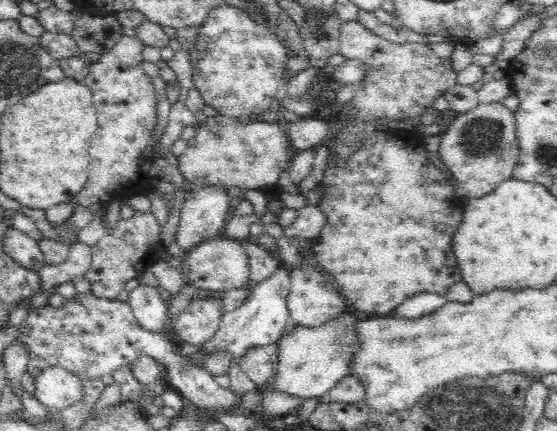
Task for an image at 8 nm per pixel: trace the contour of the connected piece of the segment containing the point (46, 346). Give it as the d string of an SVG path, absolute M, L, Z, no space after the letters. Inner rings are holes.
M78 293L74 297L67 298L60 308L53 308L50 305L43 308L32 308L28 310L28 316L20 325L20 336L17 340L22 345L26 345L30 351L30 362L28 362L27 370L34 379L49 367L64 368L82 382L102 379L104 376L113 375L121 367L132 365L140 356L150 356L164 370L163 381L167 381L168 384L175 387L183 397L190 400L199 409L209 413L223 413L222 410L225 410L230 414L228 410L234 409L242 397L229 389L220 388L214 380L215 376L207 369L195 366L189 362L189 358L181 356L175 349L176 343L170 342L163 331L152 332L141 328L135 320L131 307L118 299L103 299L94 296L93 293Z

